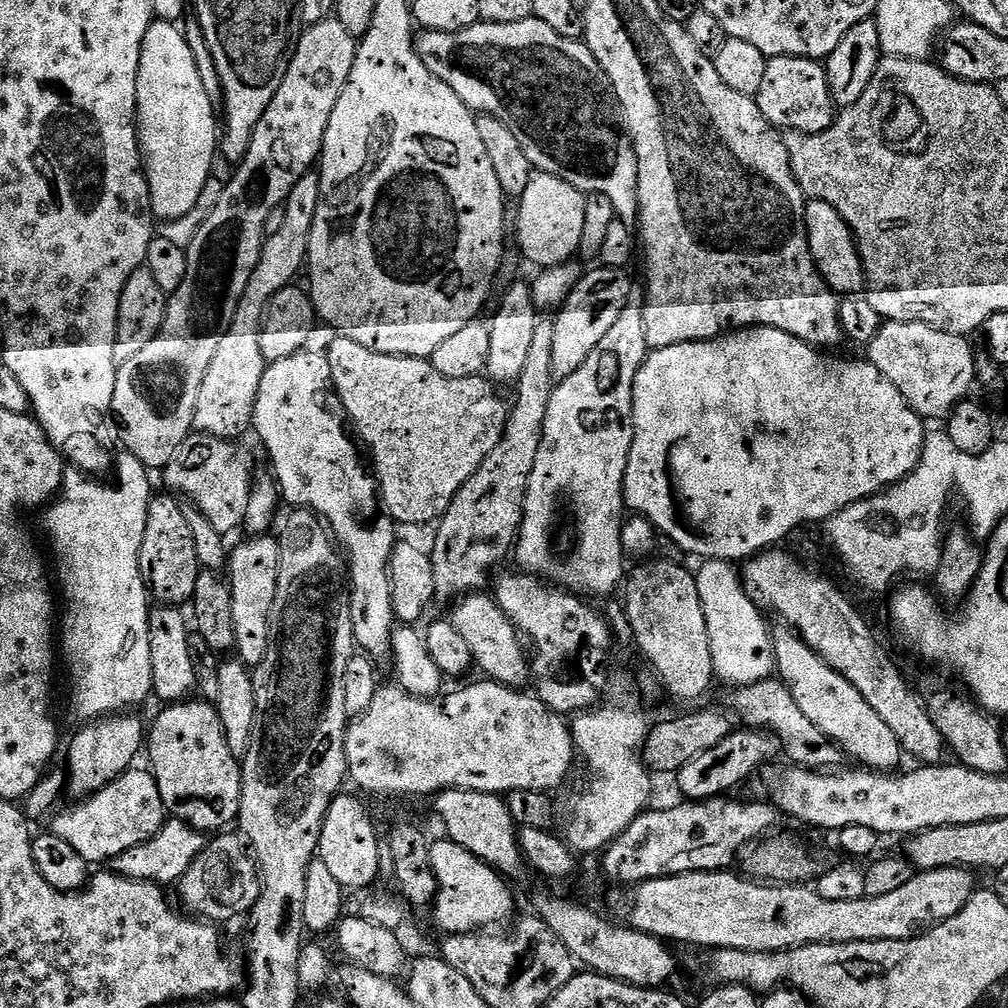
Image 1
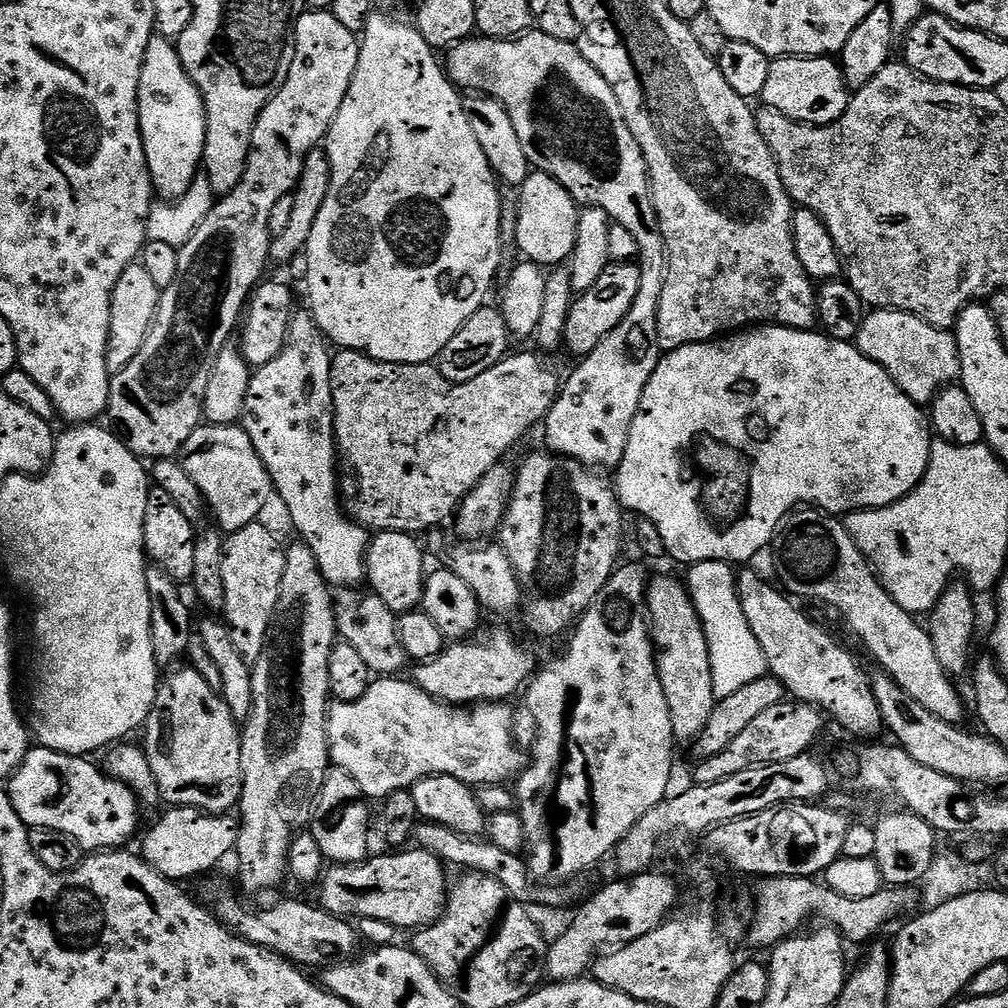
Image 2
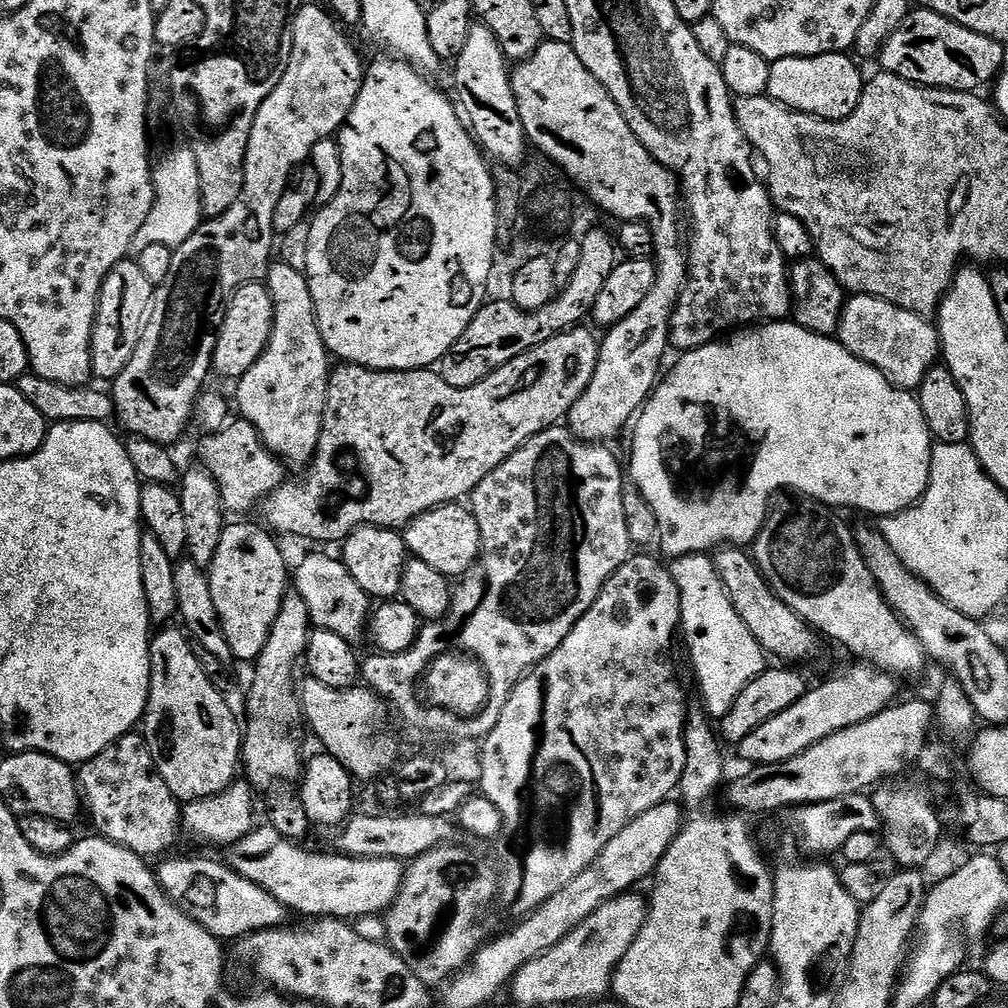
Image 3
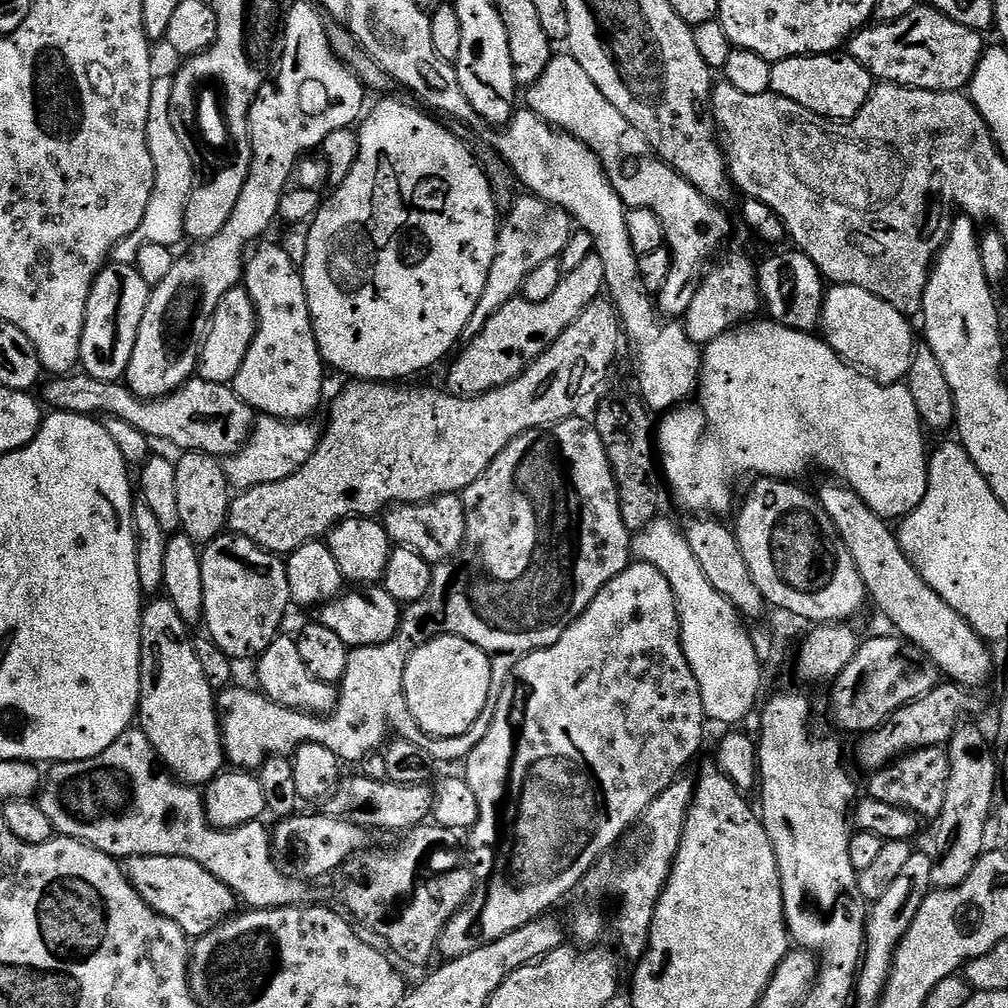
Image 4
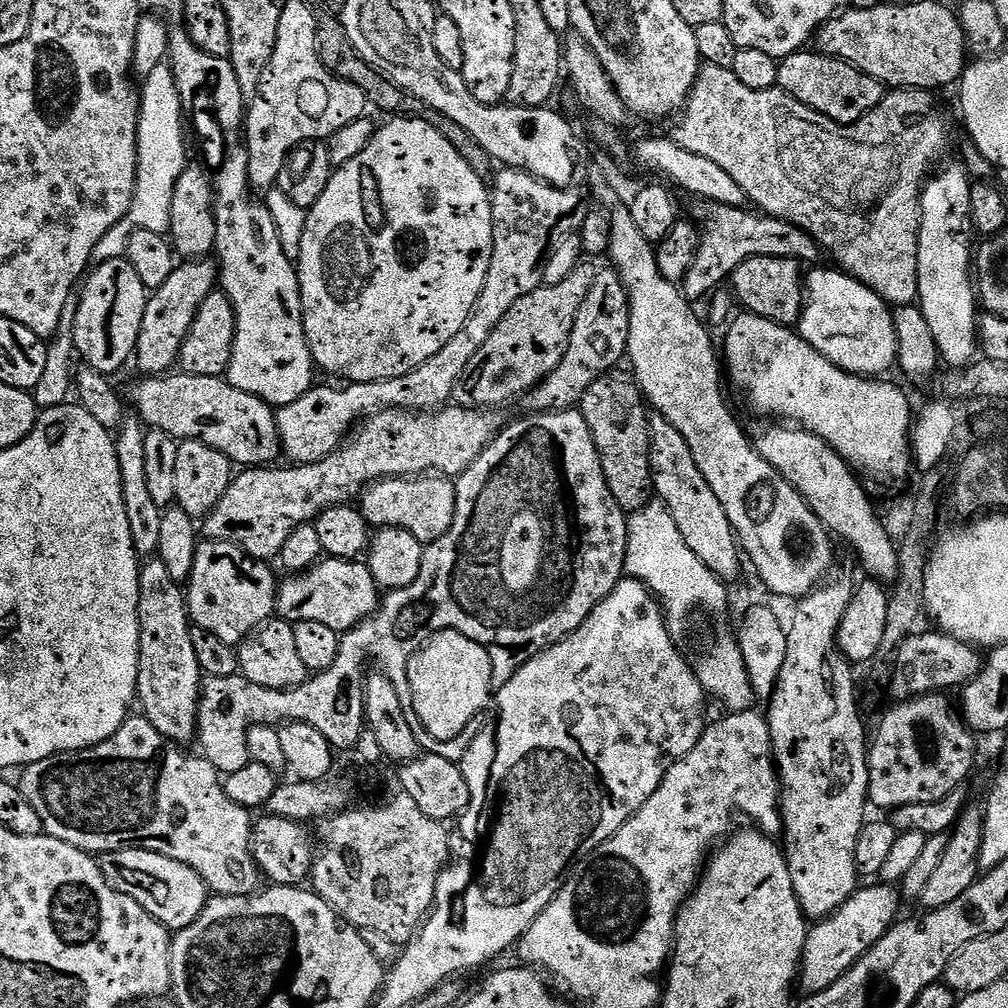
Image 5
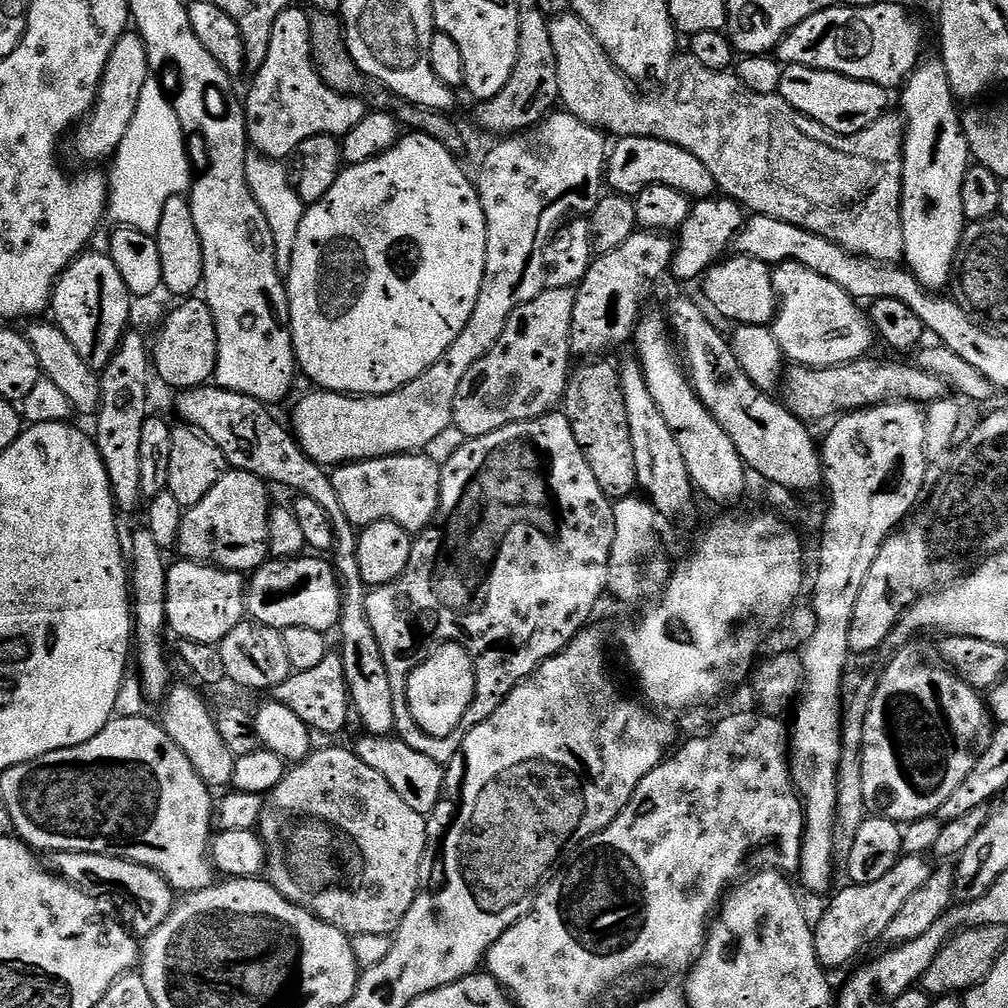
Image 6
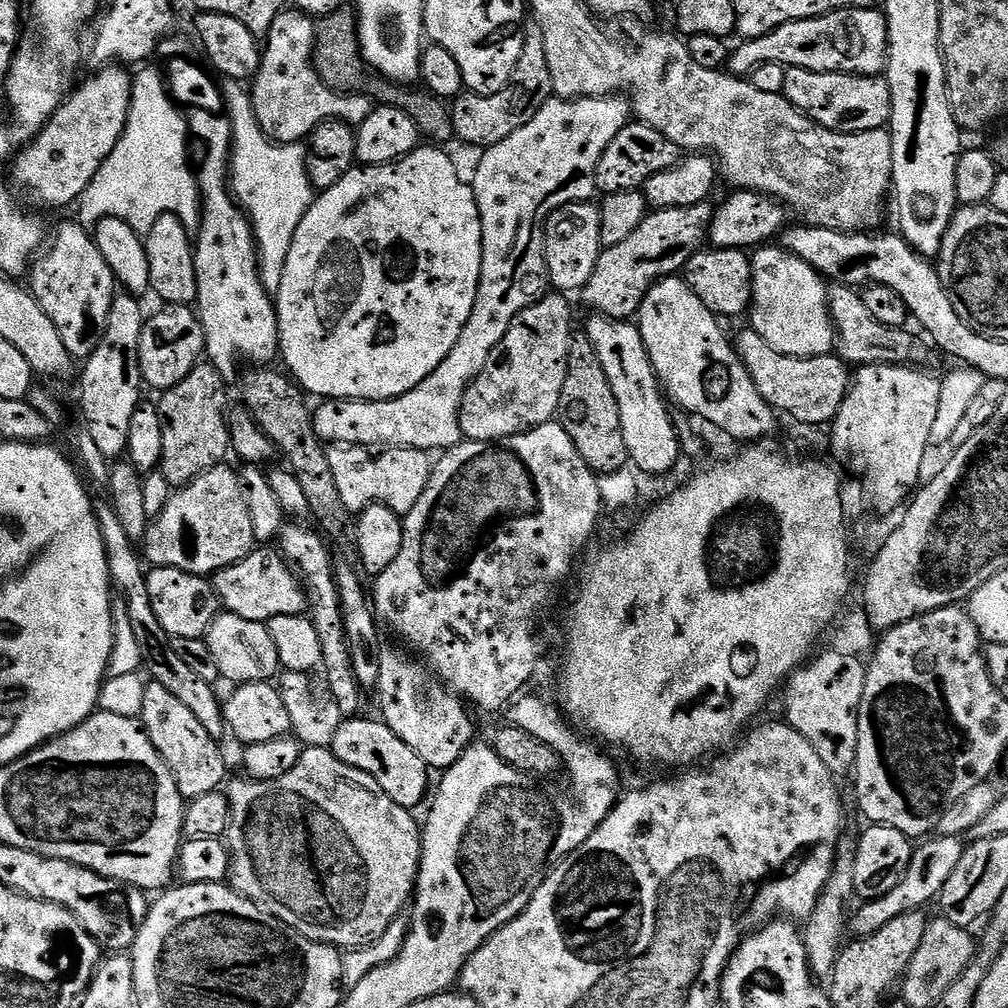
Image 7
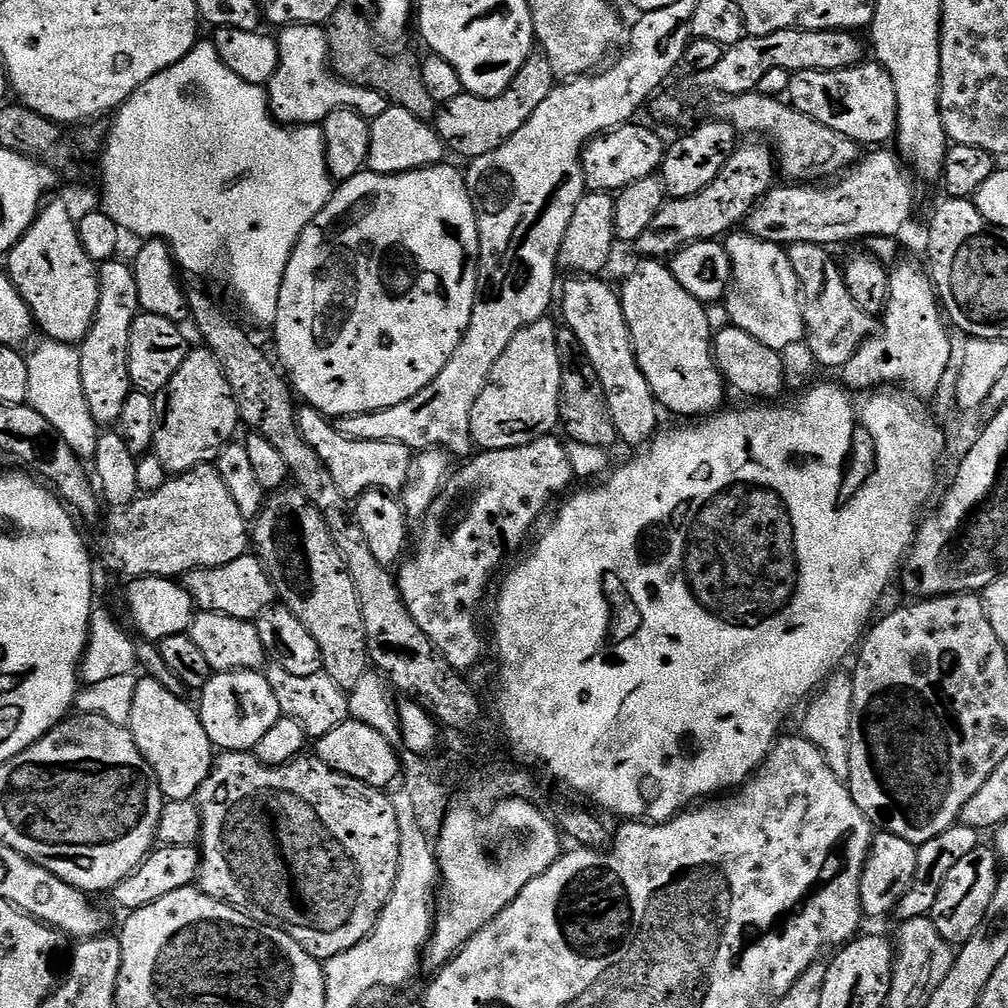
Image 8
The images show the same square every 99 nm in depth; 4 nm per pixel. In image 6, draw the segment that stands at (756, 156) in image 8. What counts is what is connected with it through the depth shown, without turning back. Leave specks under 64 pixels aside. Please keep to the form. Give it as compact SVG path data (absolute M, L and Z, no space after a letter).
M638 230L630 238L626 238L626 242L622 242L622 246L618 246L618 250L610 250L609 252L597 255L593 259L590 270L584 276L583 282L575 289L576 301L574 302L574 318L572 319L572 350L573 353L580 354L580 352L596 352L592 354L604 354L607 348L612 348L615 344L624 344L633 339L636 335L636 326L642 319L642 311L640 307L644 304L644 299L652 292L652 283L659 278L660 275L667 273L672 266L672 259L676 253L676 241L669 233L663 230Z

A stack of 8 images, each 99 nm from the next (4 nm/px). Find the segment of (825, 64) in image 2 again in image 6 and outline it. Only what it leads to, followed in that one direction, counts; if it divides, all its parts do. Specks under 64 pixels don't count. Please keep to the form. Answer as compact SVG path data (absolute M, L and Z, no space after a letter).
M789 64L785 67L778 95L787 104L794 106L794 110L809 116L830 131L837 132L839 136L858 134L858 130L866 130L866 126L870 126L889 111L889 89L874 82L855 80L837 72L807 68L801 64Z

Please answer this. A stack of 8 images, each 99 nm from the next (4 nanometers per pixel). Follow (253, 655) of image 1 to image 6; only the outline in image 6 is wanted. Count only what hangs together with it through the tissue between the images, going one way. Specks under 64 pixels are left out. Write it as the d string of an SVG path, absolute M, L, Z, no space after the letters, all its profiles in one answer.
M177 559L177 564L167 569L164 578L164 605L166 606L167 627L180 635L181 641L193 640L199 644L219 645L226 634L238 626L246 616L246 580L239 572L201 564L198 560Z

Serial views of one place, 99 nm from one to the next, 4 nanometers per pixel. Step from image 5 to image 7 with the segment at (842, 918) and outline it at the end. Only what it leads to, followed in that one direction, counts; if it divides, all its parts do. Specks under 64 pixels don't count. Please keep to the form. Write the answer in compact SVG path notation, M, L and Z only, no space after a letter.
M937 835L935 838L925 839L921 844L924 845L921 848L919 845L913 851L910 870L906 874L906 878L902 882L898 882L898 886L894 886L894 890L890 890L890 894L886 894L886 898L861 903L859 905L861 908L857 912L855 909L851 913L850 932L853 937L869 936L882 930L882 926L894 922L894 918L902 918L902 914L927 909L927 904L931 900L933 903L939 897L942 886L946 886L946 882L950 882L950 874L954 874L958 862L962 862L962 854L966 847L965 841L959 836Z

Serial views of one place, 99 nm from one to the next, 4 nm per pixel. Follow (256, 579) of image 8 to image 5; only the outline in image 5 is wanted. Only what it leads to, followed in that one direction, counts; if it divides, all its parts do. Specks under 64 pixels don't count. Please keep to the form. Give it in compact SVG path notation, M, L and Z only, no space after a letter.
M321 559L306 572L289 577L276 590L275 615L289 624L322 622L337 634L351 632L379 609L381 589L372 581L367 563Z

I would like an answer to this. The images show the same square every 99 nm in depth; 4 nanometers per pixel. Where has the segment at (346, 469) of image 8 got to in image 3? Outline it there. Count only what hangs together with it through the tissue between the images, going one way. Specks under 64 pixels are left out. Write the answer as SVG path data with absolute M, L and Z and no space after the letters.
M463 503L443 504L418 518L414 518L403 529L404 545L415 559L434 566L438 574L449 578L460 578L471 570L480 558L480 531L471 507Z

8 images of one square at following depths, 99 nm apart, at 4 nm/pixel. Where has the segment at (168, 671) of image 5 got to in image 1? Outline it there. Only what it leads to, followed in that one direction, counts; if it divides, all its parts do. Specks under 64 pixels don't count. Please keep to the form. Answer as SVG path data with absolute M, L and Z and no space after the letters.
M196 699L161 707L164 709L150 724L146 736L146 756L148 752L165 813L202 833L216 834L240 815L242 764L226 742L226 730L222 730L222 718L215 707Z

